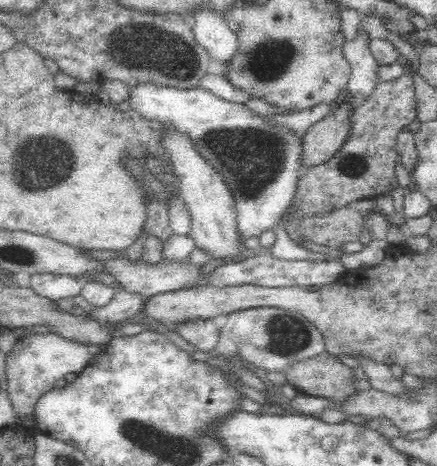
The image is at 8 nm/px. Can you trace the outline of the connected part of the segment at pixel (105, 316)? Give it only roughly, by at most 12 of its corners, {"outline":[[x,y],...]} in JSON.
{"outline":[[120,290],[89,317],[100,323],[129,322],[147,298]]}

